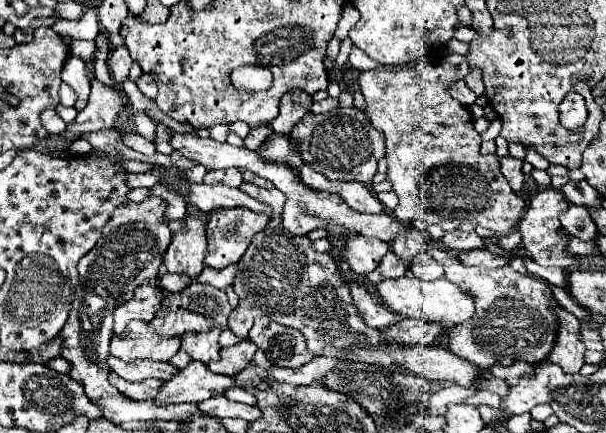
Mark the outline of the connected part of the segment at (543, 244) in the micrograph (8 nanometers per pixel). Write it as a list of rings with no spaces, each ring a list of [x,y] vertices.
[[[542,188],[536,192],[536,196],[530,198],[528,210],[522,216],[517,231],[522,238],[522,244],[525,255],[534,258],[534,261],[542,266],[558,266],[562,270],[576,270],[580,264],[572,258],[572,254],[564,252],[566,248],[566,238],[558,232],[560,230],[560,212],[568,206],[568,200],[564,198],[564,194],[560,190],[552,190],[552,188]]]

